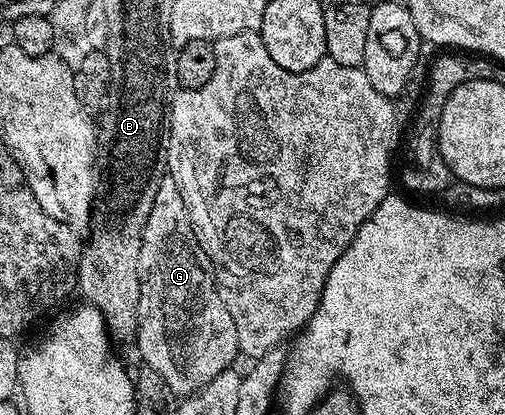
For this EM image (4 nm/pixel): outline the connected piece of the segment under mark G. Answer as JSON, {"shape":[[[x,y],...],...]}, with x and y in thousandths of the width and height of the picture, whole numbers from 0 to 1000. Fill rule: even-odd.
{"shape":[[[331,419],[325,422],[323,436],[315,441],[311,458],[311,477],[303,487],[303,506],[295,506],[295,535],[287,535],[287,554],[279,573],[279,612],[275,614],[275,725],[271,728],[271,805],[265,827],[275,829],[275,848],[283,855],[281,875],[289,884],[311,892],[311,901],[319,901],[323,913],[323,933],[333,947],[345,949],[349,957],[384,954],[388,945],[396,945],[414,920],[422,920],[422,911],[430,911],[430,901],[451,894],[459,884],[457,877],[465,865],[475,865],[473,827],[469,824],[469,786],[461,786],[461,764],[446,752],[446,728],[438,728],[438,708],[434,694],[426,684],[426,660],[418,653],[418,634],[410,614],[398,602],[398,593],[386,571],[386,557],[378,542],[374,516],[366,506],[366,477],[358,477],[358,458],[350,458],[350,439],[343,439],[343,429]]]}

